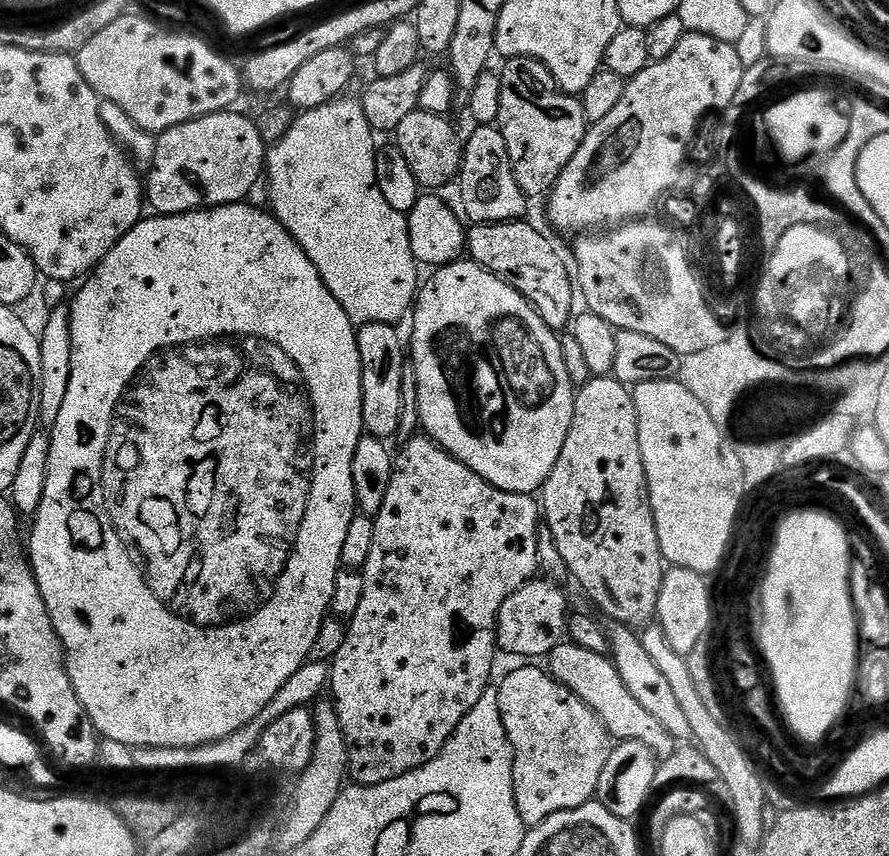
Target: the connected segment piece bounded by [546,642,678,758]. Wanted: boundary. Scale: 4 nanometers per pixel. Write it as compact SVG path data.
M563 642L547 655L546 664L559 684L570 689L582 702L586 702L586 706L590 706L590 710L594 710L594 714L598 714L602 726L606 726L608 735L613 741L642 742L642 746L650 746L650 750L658 758L676 752L678 741L672 737L670 730L665 730L631 696L626 682L622 682L622 674L618 674L618 670L607 655L594 653L571 642Z

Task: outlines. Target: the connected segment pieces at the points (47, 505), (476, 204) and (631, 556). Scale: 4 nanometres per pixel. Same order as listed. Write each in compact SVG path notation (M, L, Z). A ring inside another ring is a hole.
M245 202L227 204L221 208L202 208L198 212L174 214L173 216L149 215L126 233L118 243L102 258L102 262L92 269L90 275L79 285L76 297L71 297L70 311L70 387L66 389L66 399L62 401L62 410L58 414L58 422L50 429L52 445L50 446L50 466L46 474L46 490L42 494L42 502L31 521L32 537L26 540L26 556L32 565L32 573L40 587L42 598L46 602L46 610L50 614L50 622L54 622L54 630L64 647L64 662L68 665L68 677L74 686L74 694L78 694L78 702L82 702L84 714L93 728L103 738L124 743L130 749L135 748L196 748L208 743L218 743L228 735L242 730L248 723L258 718L262 710L274 698L276 692L285 686L294 674L309 662L311 647L315 638L322 630L325 617L329 615L334 598L335 578L342 571L342 541L346 538L346 530L350 530L350 522L357 511L356 495L354 494L354 478L352 463L354 450L360 437L365 435L364 419L362 418L362 362L356 334L357 325L338 306L338 298L330 294L330 290L322 282L314 262L306 258L302 246L282 226L282 222L263 208L251 208Z
M476 126L471 130L473 132L463 141L464 157L458 177L459 207L463 215L472 224L501 224L521 219L530 200L518 186L518 178L506 150L506 138L502 138L500 129L496 126Z
M597 376L586 384L579 385L574 402L574 418L570 422L570 434L566 434L566 446L562 446L562 454L550 474L550 478L544 483L542 489L542 520L550 530L554 542L558 546L558 554L562 554L562 562L566 562L568 575L574 581L584 587L584 592L605 612L609 621L629 626L648 626L653 623L658 606L658 594L662 590L662 582L666 571L666 561L662 550L658 546L658 534L656 523L652 513L652 503L648 497L648 479L642 462L642 450L638 442L638 414L632 397L633 389L627 384L618 382L615 376Z

